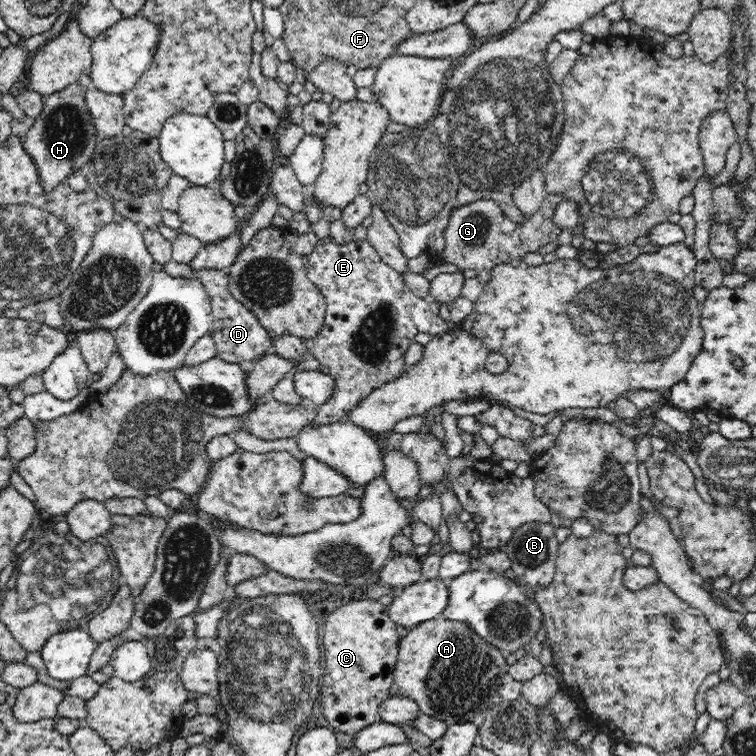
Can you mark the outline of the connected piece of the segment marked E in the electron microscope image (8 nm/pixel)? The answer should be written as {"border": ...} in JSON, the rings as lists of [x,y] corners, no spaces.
{"border":[[[332,235],[319,238],[316,248],[308,255],[307,277],[324,295],[327,316],[323,329],[315,338],[306,341],[308,349],[320,361],[320,366],[335,382],[330,398],[318,406],[313,427],[320,428],[336,422],[341,422],[363,398],[366,398],[375,388],[388,384],[408,372],[406,352],[410,344],[416,342],[418,334],[440,335],[450,328],[454,322],[444,322],[430,308],[430,302],[425,301],[408,288],[404,277],[396,272],[378,253],[376,247],[370,245],[368,239],[352,239],[349,243],[338,243]]]}

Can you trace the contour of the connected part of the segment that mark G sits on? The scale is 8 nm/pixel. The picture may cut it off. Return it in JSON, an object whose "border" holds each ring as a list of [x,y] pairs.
{"border":[[[547,194],[540,210],[532,216],[526,216],[525,223],[518,226],[502,213],[500,206],[492,199],[475,201],[456,206],[447,218],[443,229],[445,240],[441,260],[444,264],[454,264],[459,271],[476,270],[477,278],[484,287],[490,284],[492,270],[504,262],[524,261],[526,254],[537,252],[548,242],[556,241],[561,230],[551,221],[555,208],[564,200],[559,194]]]}

